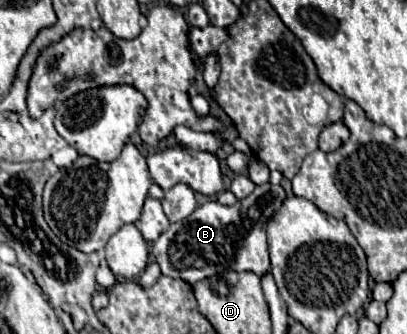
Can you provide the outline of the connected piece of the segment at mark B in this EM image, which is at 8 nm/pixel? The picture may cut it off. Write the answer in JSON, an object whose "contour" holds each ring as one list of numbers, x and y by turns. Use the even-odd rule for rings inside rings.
{"contour":[[263,183,257,185,251,195,237,201,235,205,221,205,217,201,211,201,197,207,185,221,173,223,157,239,157,245,153,243,153,257,157,247,157,263,161,267,161,273,167,277,181,277,191,285,211,275,225,273,229,269,237,273,251,271,263,277,271,271,265,241,265,225,283,199,285,191,281,185]]}

